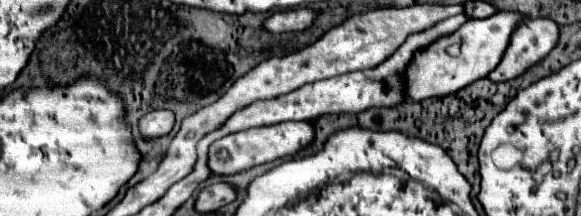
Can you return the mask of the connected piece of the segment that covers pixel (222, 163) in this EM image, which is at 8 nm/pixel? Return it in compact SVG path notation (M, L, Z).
M287 121L271 127L255 127L255 129L231 133L211 143L207 167L211 169L211 175L233 175L249 167L275 161L279 157L293 155L305 145L309 145L311 141L313 141L313 125L307 121Z

